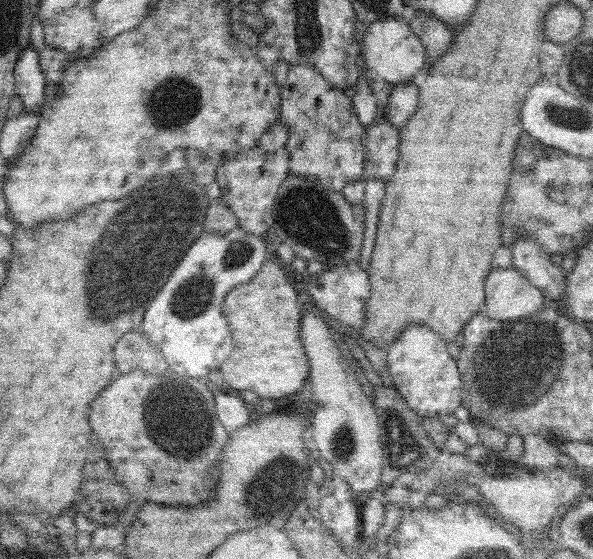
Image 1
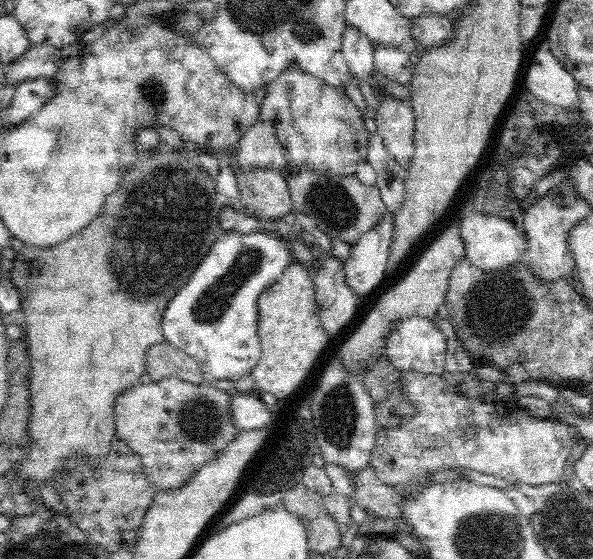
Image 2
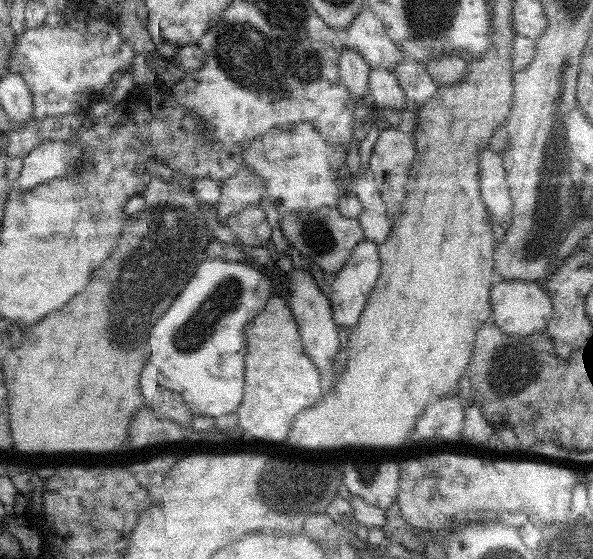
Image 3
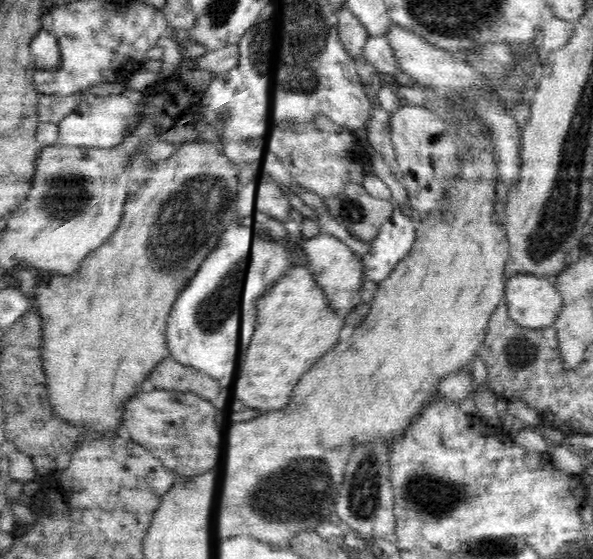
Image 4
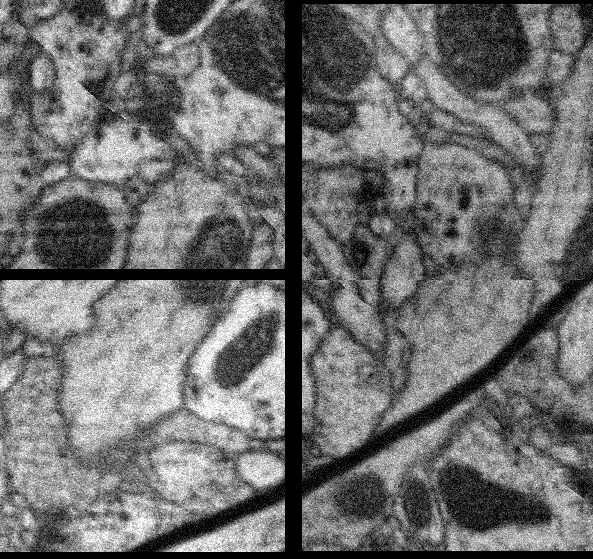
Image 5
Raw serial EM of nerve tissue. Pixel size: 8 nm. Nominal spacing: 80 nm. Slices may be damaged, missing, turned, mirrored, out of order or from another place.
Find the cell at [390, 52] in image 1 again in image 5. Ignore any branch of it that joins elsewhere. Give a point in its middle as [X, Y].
[400, 28]

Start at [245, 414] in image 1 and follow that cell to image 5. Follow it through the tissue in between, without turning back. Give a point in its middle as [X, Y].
[263, 469]

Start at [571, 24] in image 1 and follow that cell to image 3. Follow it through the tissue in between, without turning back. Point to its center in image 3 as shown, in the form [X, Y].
[530, 20]

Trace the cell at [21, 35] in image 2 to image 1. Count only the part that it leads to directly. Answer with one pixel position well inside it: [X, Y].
[31, 83]

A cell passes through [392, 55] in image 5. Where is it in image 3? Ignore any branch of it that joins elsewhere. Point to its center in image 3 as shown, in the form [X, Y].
[355, 71]

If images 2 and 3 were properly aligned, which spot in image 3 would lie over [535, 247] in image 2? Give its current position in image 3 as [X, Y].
[560, 305]

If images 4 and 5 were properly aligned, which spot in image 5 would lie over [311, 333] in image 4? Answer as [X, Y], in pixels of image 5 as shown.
[364, 393]

